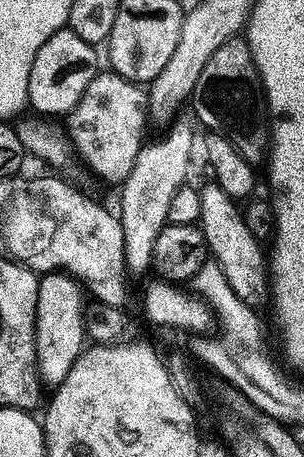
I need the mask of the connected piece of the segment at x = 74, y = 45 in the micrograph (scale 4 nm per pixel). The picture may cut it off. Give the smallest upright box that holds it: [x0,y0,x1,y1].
[29,27,103,119]

